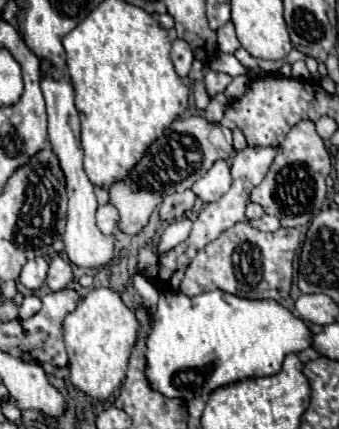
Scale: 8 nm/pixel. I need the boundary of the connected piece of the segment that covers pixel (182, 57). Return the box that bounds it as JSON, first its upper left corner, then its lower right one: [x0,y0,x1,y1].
[171,40,193,78]

